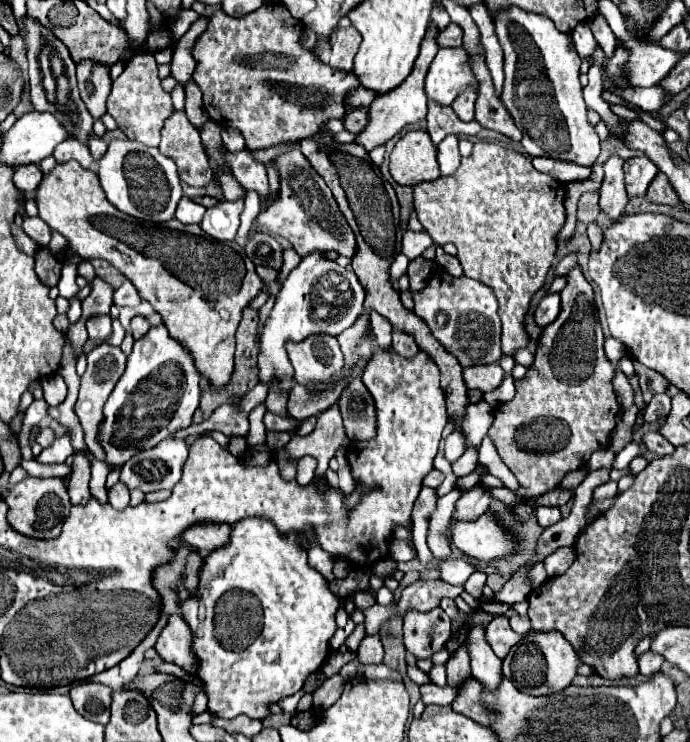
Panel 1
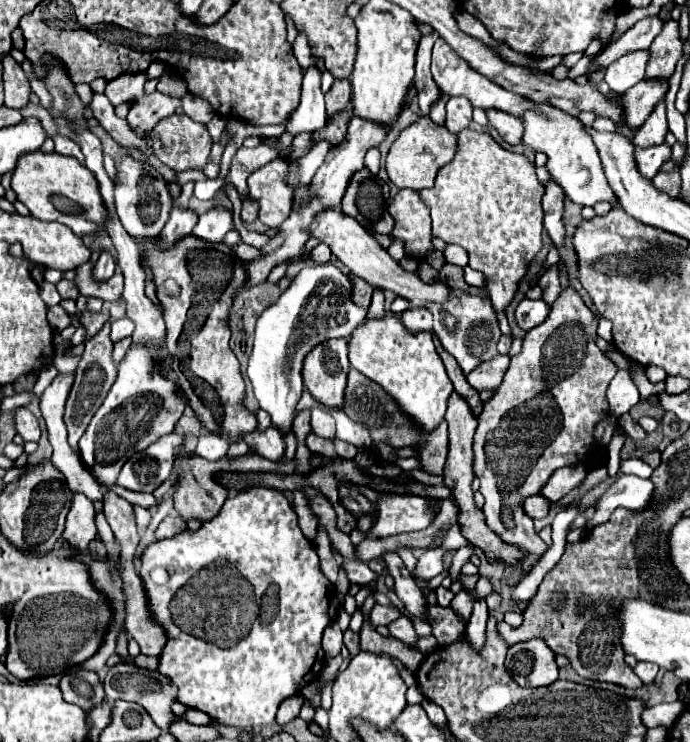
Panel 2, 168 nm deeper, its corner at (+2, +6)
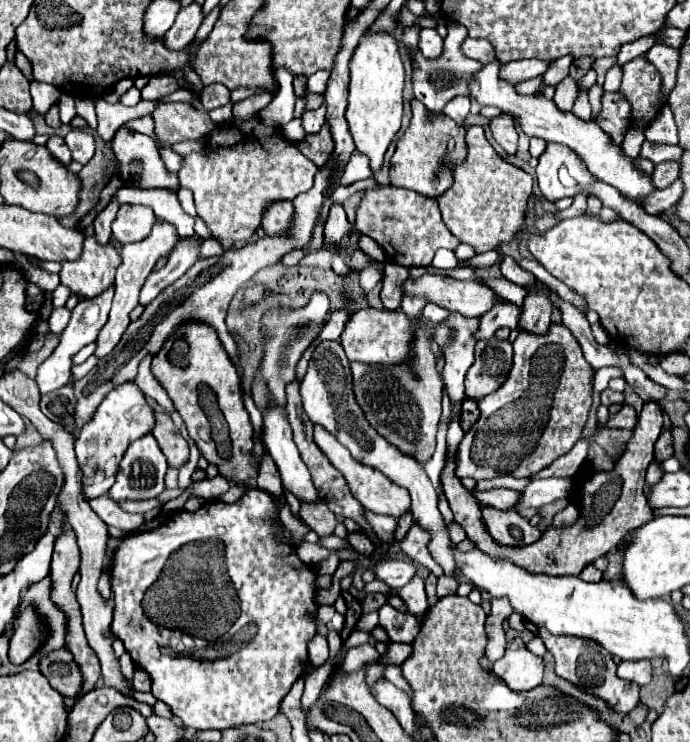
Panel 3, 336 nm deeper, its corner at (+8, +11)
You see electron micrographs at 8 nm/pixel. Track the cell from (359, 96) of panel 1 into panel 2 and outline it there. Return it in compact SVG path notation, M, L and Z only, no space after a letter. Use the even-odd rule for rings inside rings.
M342 80L342 82L334 82L334 86L330 88L330 92L326 94L326 110L328 116L342 112L350 106L350 82Z

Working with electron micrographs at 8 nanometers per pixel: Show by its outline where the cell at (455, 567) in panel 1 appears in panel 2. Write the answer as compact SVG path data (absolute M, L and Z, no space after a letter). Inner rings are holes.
M442 548L426 550L418 558L418 564L416 564L414 572L412 572L412 578L418 582L418 580L430 580L430 578L438 576L442 572L442 556L444 556Z

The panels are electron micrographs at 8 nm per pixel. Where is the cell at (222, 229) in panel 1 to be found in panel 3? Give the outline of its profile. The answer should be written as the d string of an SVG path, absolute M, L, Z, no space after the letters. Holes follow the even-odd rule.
M196 233L192 237L180 239L168 257L168 263L160 271L152 271L152 275L142 285L140 305L148 305L160 291L164 291L176 279L180 279L200 259L202 243L204 243L204 237Z

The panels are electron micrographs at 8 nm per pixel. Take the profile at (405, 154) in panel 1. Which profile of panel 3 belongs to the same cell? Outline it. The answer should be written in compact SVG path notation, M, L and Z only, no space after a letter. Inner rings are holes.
M418 99L412 101L412 113L414 117L404 135L398 139L396 151L390 159L390 187L404 187L424 193L426 197L436 197L452 185L452 165L464 161L466 157L466 129L446 115L432 117Z

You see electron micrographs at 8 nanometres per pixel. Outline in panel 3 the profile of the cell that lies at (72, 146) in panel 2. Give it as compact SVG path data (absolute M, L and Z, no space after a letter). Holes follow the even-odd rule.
M52 135L46 143L48 151L52 153L52 157L56 157L60 163L64 165L70 165L72 163L72 153L68 149L68 145L64 143L64 137L58 137L58 135Z

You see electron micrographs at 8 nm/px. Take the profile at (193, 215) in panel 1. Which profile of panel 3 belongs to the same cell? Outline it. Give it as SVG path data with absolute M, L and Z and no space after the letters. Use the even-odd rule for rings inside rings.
M158 221L154 227L152 227L152 233L144 239L144 241L138 241L138 243L128 243L128 245L122 245L122 265L118 267L116 271L116 281L114 281L114 301L112 301L112 309L110 309L110 317L108 317L108 323L102 327L96 343L96 351L94 355L98 357L106 357L108 353L112 353L112 349L118 345L126 325L130 323L128 319L128 313L138 305L138 293L140 293L140 287L144 285L146 277L150 275L150 271L154 269L156 261L160 257L166 257L172 247L176 245L178 241L178 231L172 223L166 223L166 221Z

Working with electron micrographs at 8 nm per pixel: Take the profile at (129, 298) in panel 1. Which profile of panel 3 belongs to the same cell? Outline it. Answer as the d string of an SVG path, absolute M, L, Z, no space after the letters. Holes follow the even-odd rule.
M86 237L80 259L62 265L60 281L74 295L96 297L114 283L118 265L120 255L110 245L96 245L94 237Z

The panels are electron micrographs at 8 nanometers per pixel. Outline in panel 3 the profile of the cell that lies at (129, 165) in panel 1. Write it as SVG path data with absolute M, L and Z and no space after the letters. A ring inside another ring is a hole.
M120 205L116 219L112 223L112 235L124 243L136 243L148 237L152 225L156 223L156 215L146 205Z

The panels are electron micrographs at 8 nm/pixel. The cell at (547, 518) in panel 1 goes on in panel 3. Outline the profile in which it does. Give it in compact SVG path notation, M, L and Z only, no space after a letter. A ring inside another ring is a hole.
M490 489L490 491L474 491L480 505L492 505L502 511L510 511L520 501L520 491L512 489Z

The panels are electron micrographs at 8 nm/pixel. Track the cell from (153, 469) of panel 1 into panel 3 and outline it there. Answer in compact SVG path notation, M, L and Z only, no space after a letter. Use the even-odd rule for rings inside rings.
M148 433L146 437L134 441L116 475L116 483L110 489L114 501L122 499L152 499L164 491L166 457L160 453L156 439Z

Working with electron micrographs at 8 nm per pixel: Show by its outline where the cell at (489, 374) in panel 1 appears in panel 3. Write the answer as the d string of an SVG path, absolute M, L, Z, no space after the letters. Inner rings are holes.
M496 337L478 341L476 361L466 375L466 395L480 401L488 393L496 391L512 367L512 343Z

